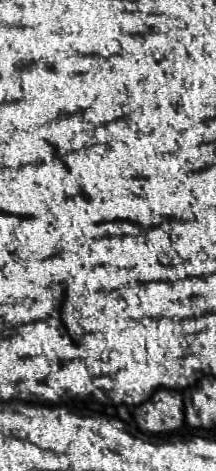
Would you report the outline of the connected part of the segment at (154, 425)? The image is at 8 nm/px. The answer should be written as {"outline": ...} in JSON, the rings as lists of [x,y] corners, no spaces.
{"outline":[[[161,388],[147,402],[135,408],[133,420],[141,432],[161,434],[183,426],[183,396],[177,390]]]}

